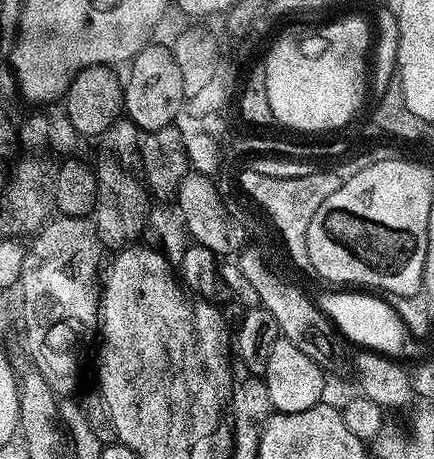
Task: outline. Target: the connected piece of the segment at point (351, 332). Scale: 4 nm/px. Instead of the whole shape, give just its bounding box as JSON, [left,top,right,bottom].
[317,290,410,358]

